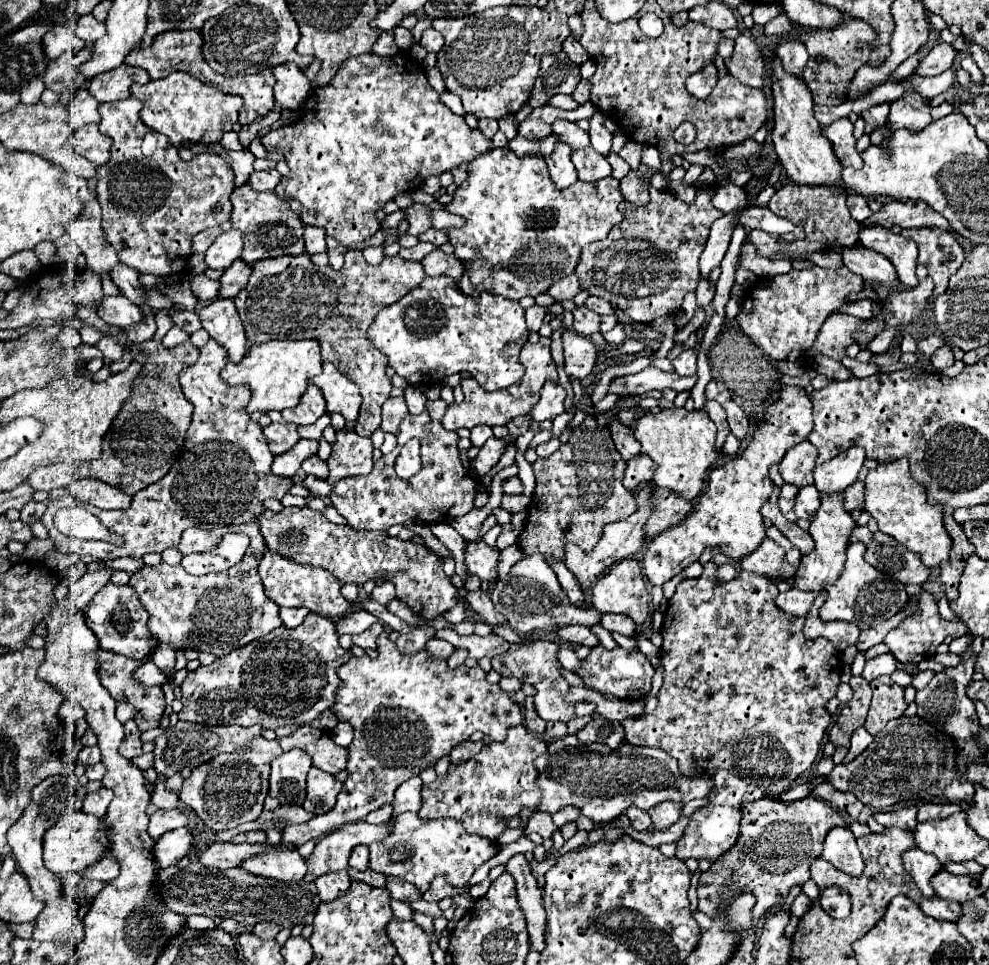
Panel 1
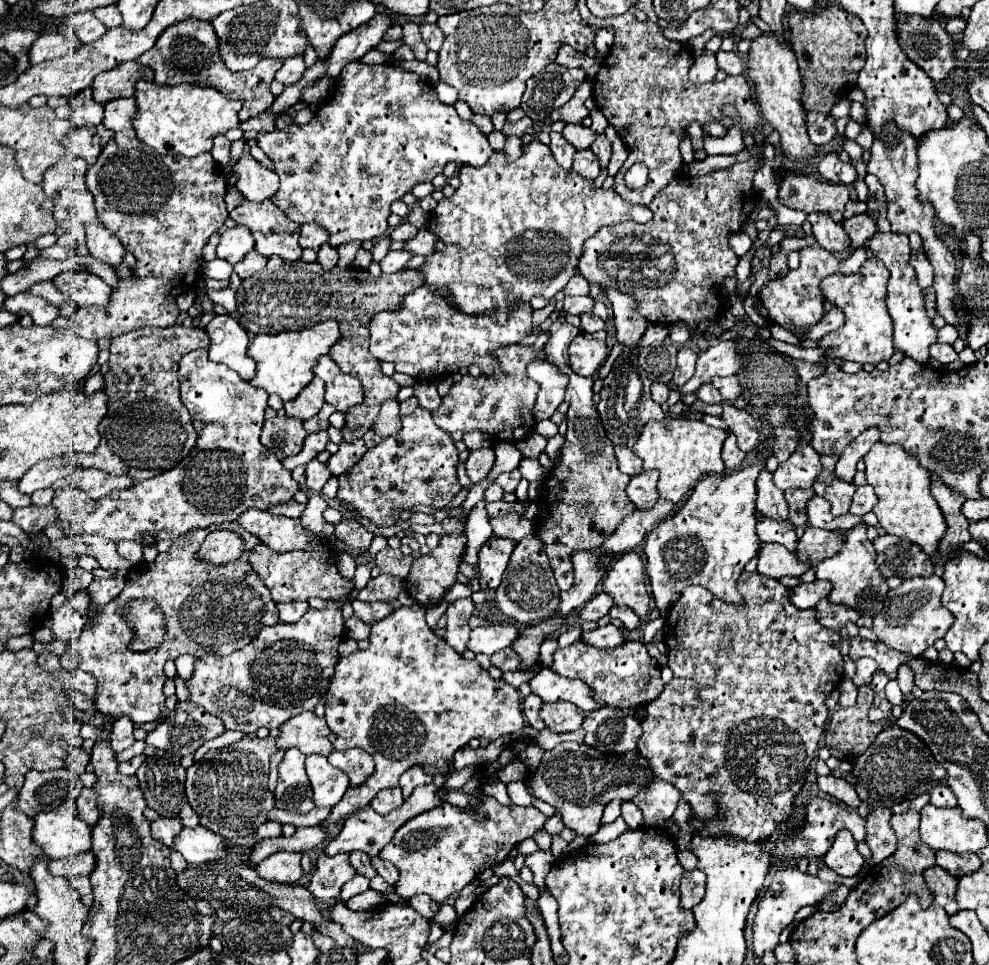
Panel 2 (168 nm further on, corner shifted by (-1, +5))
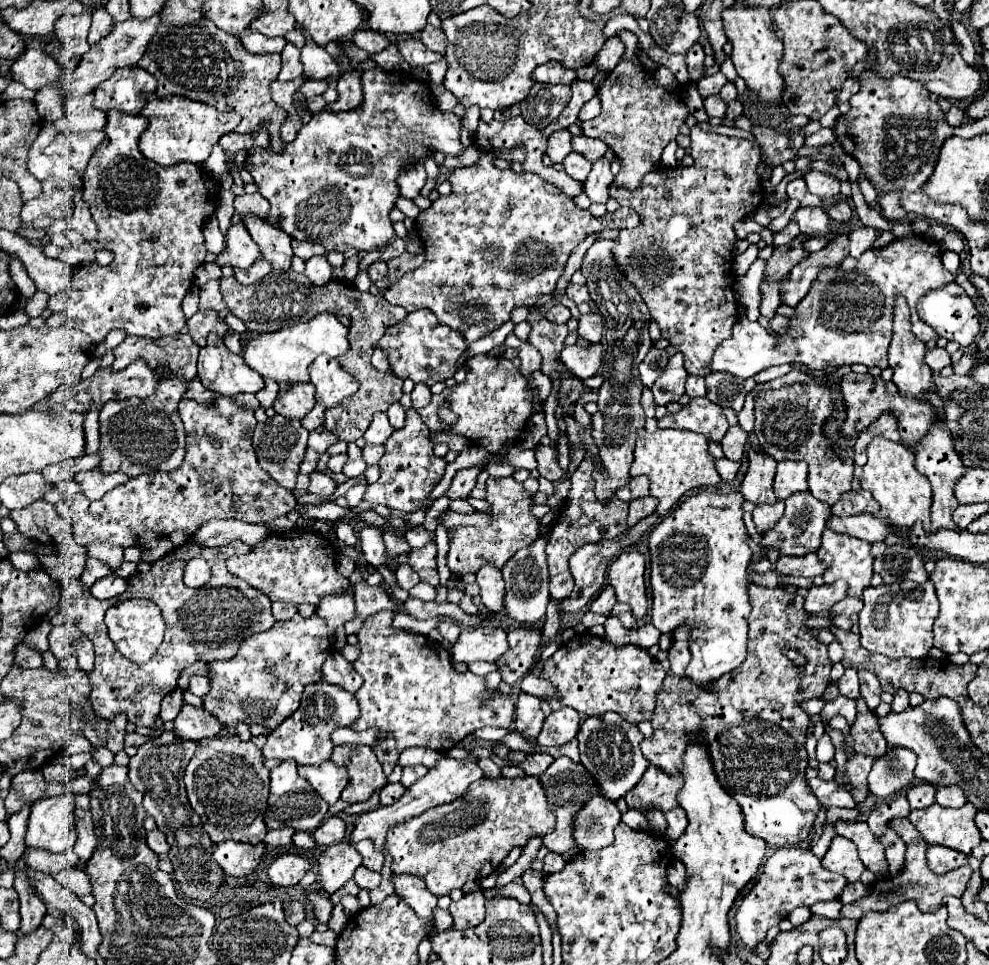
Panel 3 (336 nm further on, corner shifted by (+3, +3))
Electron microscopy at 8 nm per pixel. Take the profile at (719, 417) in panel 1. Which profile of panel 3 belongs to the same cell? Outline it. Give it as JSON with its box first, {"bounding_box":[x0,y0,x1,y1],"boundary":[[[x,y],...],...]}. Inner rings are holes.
{"bounding_box":[685,377,705,399],"boundary":[[[689,377],[685,383],[685,393],[693,399],[693,397],[705,397],[705,379],[703,377]]]}

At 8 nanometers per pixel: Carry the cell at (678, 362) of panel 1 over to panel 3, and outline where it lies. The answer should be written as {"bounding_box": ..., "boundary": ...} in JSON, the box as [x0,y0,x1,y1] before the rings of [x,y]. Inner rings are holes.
{"bounding_box":[651,353,687,405],"boundary":[[[675,353],[669,359],[669,363],[667,363],[665,371],[661,373],[661,377],[651,387],[657,405],[667,405],[669,401],[677,401],[685,393],[687,371],[683,367],[683,361],[685,361],[683,355],[681,353]]]}

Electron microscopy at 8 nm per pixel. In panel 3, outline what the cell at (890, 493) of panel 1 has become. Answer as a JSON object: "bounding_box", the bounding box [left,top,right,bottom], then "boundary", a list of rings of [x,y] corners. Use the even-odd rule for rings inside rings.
{"bounding_box":[861,437,931,533],"boundary":[[[875,437],[867,447],[867,465],[863,467],[861,487],[871,491],[873,499],[881,505],[875,513],[887,525],[897,529],[911,529],[917,521],[923,523],[925,533],[931,533],[931,483],[915,469],[915,453],[897,441]]]}

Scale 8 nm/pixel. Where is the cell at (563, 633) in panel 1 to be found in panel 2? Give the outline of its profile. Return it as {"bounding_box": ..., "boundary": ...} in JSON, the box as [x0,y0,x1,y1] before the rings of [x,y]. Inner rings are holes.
{"bounding_box":[587,625,627,647],"boundary":[[[605,625],[605,627],[597,627],[593,629],[589,635],[587,635],[587,641],[591,645],[597,645],[597,647],[617,647],[617,645],[623,645],[627,643],[625,639],[625,629],[623,627],[615,627],[615,625]]]}

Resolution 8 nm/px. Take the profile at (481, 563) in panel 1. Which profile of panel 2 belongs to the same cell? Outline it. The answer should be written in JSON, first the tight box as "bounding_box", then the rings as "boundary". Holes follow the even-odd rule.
{"bounding_box":[479,537,515,591],"boundary":[[[493,537],[479,549],[481,579],[487,583],[487,587],[491,591],[495,591],[499,587],[503,571],[507,569],[507,561],[511,557],[513,547],[515,547],[515,543],[511,539]]]}

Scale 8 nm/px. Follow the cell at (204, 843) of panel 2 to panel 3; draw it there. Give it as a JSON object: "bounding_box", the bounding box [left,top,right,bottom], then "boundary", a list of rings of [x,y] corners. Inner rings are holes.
{"bounding_box":[211,841,263,879],"boundary":[[[223,841],[223,843],[213,843],[211,851],[213,859],[223,869],[225,875],[241,879],[257,869],[263,853],[263,843],[245,845],[237,841]]]}

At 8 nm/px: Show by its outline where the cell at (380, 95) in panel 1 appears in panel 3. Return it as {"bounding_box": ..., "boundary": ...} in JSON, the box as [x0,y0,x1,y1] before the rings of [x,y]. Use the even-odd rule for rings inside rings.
{"bounding_box":[245,69,465,253],"boundary":[[[371,69],[363,73],[361,87],[363,101],[357,109],[341,113],[321,111],[301,127],[295,141],[287,143],[283,151],[277,153],[273,149],[251,147],[245,163],[245,169],[251,173],[259,193],[271,201],[267,221],[281,227],[291,237],[319,243],[327,251],[343,253],[351,247],[357,251],[373,251],[387,245],[395,235],[389,211],[395,207],[395,201],[399,197],[397,177],[401,169],[411,163],[421,163],[437,151],[455,157],[463,155],[465,151],[459,139],[459,117],[455,113],[443,113],[435,105],[427,81],[413,75]]]}

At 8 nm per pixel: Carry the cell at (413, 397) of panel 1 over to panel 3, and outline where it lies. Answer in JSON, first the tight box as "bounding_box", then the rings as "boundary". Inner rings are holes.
{"bounding_box":[387,403,405,429],"boundary":[[[393,403],[389,409],[387,409],[387,417],[389,417],[389,423],[399,429],[403,423],[405,423],[405,409],[401,403]]]}

